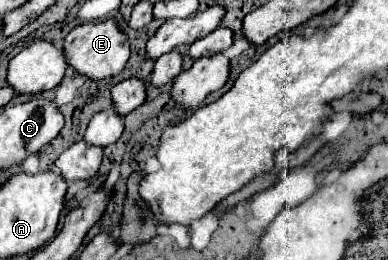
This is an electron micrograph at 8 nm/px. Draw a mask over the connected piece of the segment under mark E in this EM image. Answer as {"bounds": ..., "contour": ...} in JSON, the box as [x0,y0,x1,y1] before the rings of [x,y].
{"bounds":[62,21,130,81],"contour":[[[114,21],[84,23],[84,25],[74,27],[66,35],[66,39],[62,43],[62,51],[64,51],[68,67],[76,75],[82,75],[90,81],[102,81],[102,79],[118,75],[124,69],[124,65],[130,57],[130,43],[128,43],[128,37],[116,27]]]}

